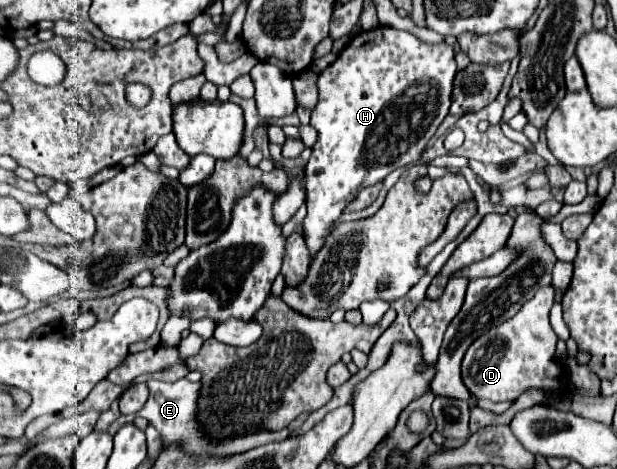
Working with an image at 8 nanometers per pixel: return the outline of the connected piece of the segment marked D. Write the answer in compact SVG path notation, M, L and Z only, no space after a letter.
M545 285L511 319L489 329L487 333L483 333L479 339L473 341L461 365L463 381L473 395L477 395L479 399L489 399L499 403L499 401L517 399L529 387L537 387L545 391L555 389L565 393L567 389L565 373L561 365L553 361L555 343L557 343L557 335L549 323L549 309L553 301L555 301L555 291L551 285Z

